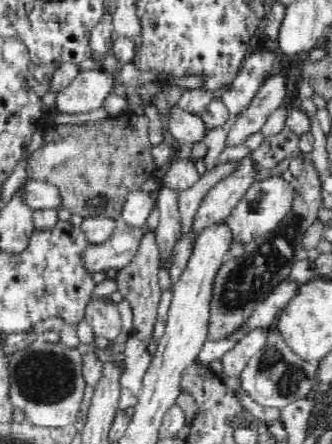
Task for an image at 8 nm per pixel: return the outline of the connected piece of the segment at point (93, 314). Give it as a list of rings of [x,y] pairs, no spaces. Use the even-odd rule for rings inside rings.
[[[90,300],[84,321],[93,328],[95,336],[106,338],[108,341],[117,339],[122,333],[122,315],[116,305],[108,300]]]

